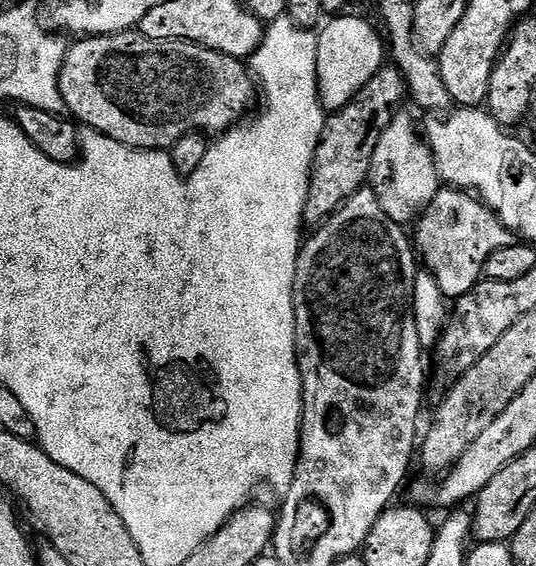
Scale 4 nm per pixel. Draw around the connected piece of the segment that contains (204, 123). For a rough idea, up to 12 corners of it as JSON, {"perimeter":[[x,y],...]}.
{"perimeter":[[83,36],[66,113],[134,150],[222,136],[256,105],[240,59]]}

